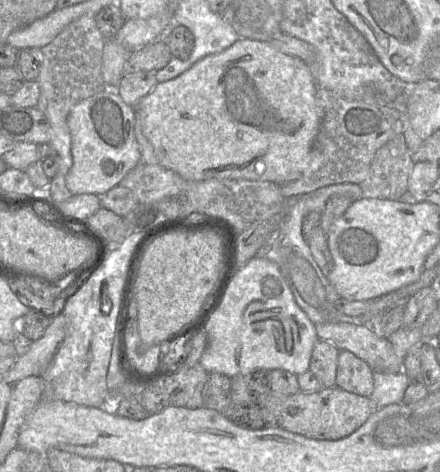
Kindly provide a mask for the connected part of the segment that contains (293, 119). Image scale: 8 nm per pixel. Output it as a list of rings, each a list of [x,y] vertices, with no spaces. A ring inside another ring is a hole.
[[[240,38],[224,51],[205,56],[196,61],[188,70],[176,78],[157,83],[152,91],[137,103],[134,110],[139,117],[142,133],[153,146],[159,164],[177,173],[183,179],[188,181],[246,179],[269,181],[282,186],[300,178],[308,163],[308,156],[322,122],[321,109],[317,104],[317,89],[318,86],[310,66],[299,58],[278,51],[268,42]]]

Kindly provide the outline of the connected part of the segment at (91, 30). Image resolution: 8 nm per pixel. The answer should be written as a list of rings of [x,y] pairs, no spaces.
[[[84,15],[69,23],[48,45],[41,48],[42,61],[37,82],[40,96],[37,108],[46,116],[50,130],[49,141],[55,152],[58,170],[49,182],[46,194],[56,203],[73,195],[66,187],[66,175],[72,166],[71,135],[68,115],[75,104],[107,88],[102,77],[102,52],[105,38],[97,27],[94,15]]]

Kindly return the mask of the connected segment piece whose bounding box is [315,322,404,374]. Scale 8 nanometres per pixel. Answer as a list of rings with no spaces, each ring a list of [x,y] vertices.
[[[326,322],[316,323],[315,325],[319,339],[331,343],[339,351],[350,351],[365,361],[374,372],[393,374],[403,371],[404,359],[400,359],[396,356],[387,338],[379,337],[366,326],[348,322]]]

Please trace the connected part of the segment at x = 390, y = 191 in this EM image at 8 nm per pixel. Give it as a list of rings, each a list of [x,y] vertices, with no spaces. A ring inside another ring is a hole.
[[[397,135],[375,154],[365,179],[359,183],[363,196],[386,200],[400,200],[408,192],[408,180],[412,169],[412,152],[408,149],[403,135]]]

